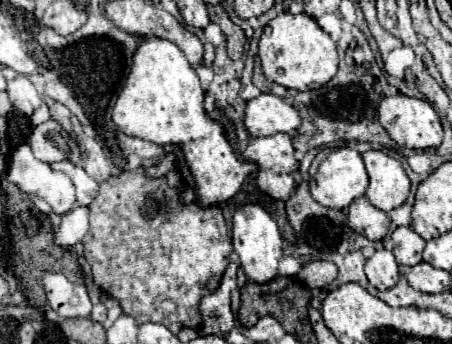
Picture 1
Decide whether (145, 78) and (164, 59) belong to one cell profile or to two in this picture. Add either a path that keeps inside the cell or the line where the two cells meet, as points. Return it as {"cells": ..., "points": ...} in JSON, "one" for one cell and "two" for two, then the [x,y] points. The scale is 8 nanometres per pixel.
{"cells":"one","points":[[154,73]]}

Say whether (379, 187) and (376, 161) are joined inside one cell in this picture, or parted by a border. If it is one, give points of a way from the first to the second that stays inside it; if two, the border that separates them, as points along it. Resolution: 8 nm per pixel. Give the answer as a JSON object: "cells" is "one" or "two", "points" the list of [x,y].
{"cells":"one","points":[[385,174]]}

